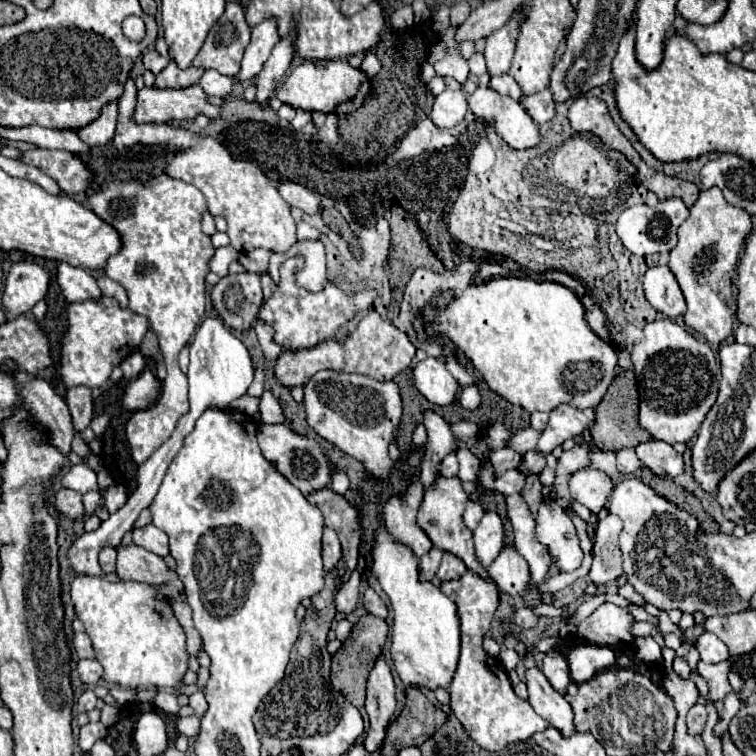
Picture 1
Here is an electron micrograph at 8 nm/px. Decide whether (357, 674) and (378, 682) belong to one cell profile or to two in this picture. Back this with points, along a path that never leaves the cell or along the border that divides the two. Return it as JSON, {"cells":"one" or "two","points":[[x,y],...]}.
{"cells":"two","points":[[364,744],[367,730],[369,730],[369,716],[367,716],[367,710],[365,710],[368,679],[376,661],[383,654]]}

